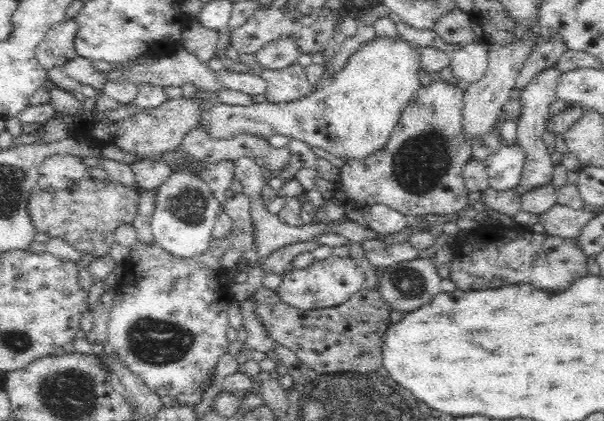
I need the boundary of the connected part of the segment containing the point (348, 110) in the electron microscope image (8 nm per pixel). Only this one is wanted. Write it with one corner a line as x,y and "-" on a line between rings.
376,37
355,51
343,67
333,75
326,85
310,95
292,102
254,103
249,106
213,104
200,112
199,125
212,139
230,139
234,135
247,133
259,138
272,135
300,139
310,147
320,147
333,156
346,159
366,159
375,151
380,151
389,140
390,134
402,111
420,87
418,69
421,68
421,52
402,38

